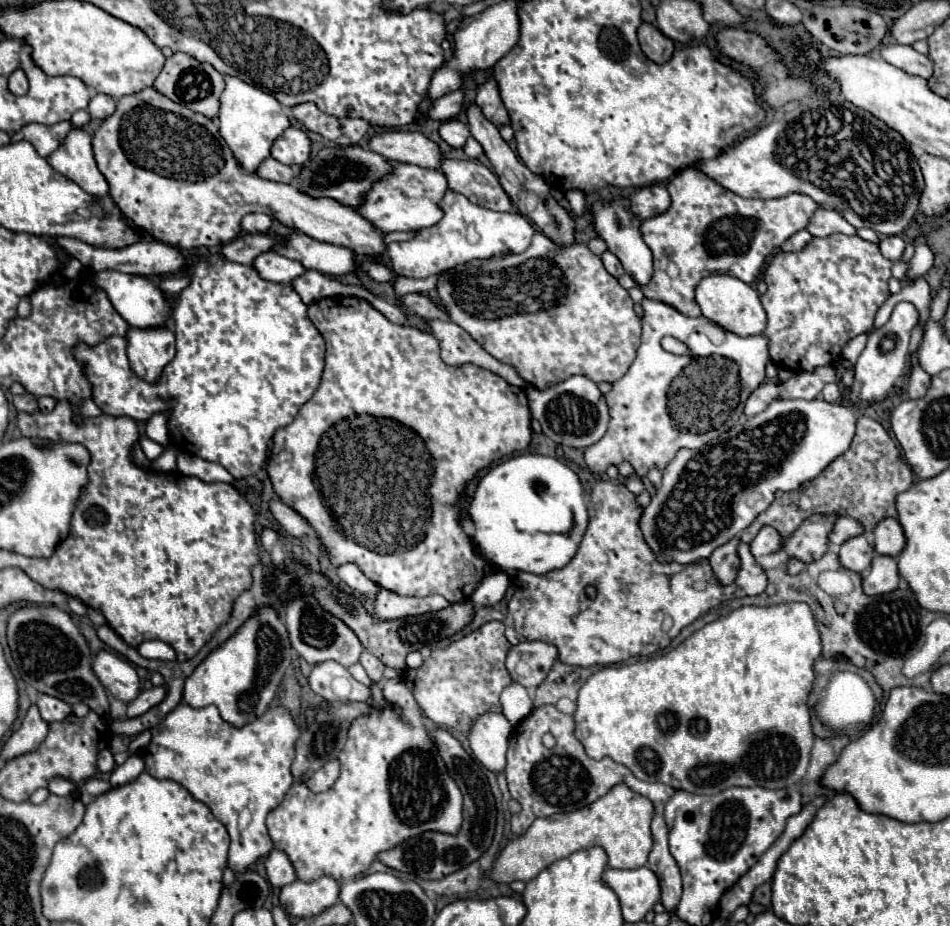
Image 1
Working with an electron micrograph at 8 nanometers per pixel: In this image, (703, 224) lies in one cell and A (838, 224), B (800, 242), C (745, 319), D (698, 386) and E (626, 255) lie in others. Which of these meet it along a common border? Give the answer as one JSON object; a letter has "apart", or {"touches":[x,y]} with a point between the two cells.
{"A":{"touches":[810,216]},"B":{"touches":[790,236]},"C":{"touches":[714,274]},"D":{"touches":[673,307]},"E":{"touches":[650,253]}}

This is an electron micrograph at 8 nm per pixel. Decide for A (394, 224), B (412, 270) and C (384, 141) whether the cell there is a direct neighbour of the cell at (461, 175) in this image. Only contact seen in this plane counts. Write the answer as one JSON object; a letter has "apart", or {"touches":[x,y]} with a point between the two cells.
{"A":{"touches":[445,178]},"B":{"touches":[479,204]},"C":{"touches":[438,162]}}

